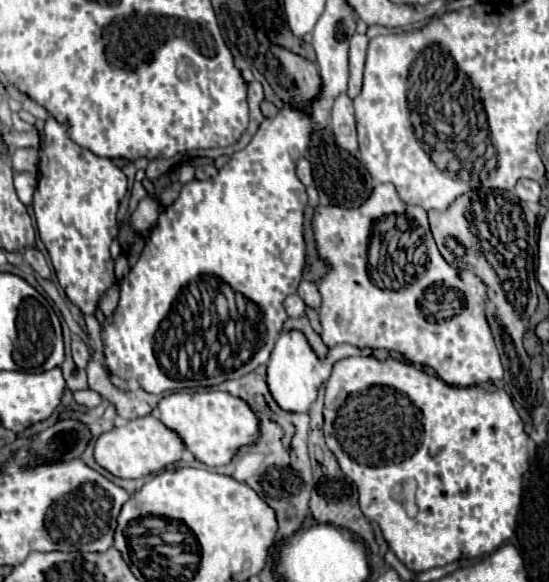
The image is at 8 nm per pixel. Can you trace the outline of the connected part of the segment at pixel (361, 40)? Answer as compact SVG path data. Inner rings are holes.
M354 34L350 40L348 60L350 60L350 82L348 82L348 96L356 98L362 88L362 70L364 70L364 56L366 56L368 38L366 34Z

